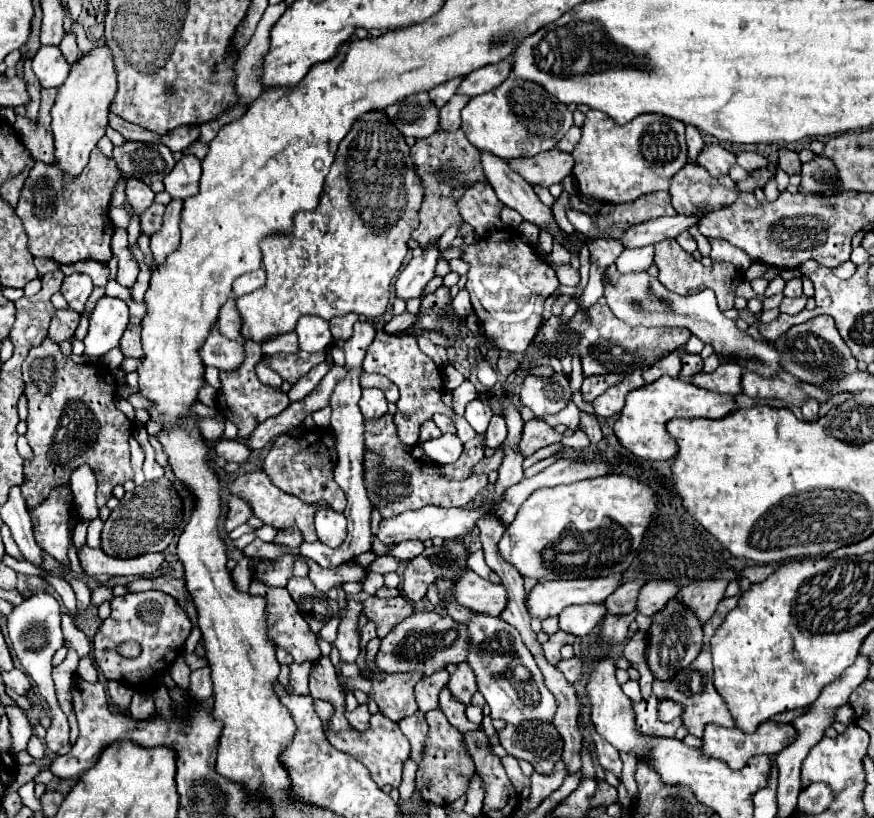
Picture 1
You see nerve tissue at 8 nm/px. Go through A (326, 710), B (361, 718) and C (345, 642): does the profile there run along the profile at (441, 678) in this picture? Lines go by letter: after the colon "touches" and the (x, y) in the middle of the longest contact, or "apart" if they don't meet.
A: apart
B: apart
C: apart

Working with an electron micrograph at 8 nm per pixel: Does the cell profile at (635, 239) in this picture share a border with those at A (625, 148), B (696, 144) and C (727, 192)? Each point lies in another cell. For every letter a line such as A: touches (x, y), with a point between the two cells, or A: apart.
A: apart
B: apart
C: touches (688, 214)

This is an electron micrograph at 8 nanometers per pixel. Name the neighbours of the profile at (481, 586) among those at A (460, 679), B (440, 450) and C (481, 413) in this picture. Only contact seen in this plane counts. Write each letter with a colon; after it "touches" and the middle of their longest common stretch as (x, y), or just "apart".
A: apart
B: apart
C: apart

